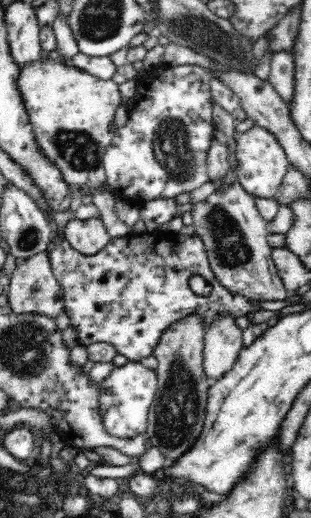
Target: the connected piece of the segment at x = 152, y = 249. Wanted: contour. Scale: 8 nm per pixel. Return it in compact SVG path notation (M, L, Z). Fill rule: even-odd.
M157 231L115 237L102 250L91 255L83 254L71 247L68 241L55 237L48 251L51 254L53 272L64 290L64 310L71 318L72 325L77 327L79 342L83 344L109 342L130 361L139 361L151 355L159 336L169 324L185 317L191 310L207 317L208 324L214 320L213 317L221 308L228 308L239 316L249 313L250 298L246 298L244 294L235 295L217 278L209 261L205 243L197 234L189 236ZM195 274L200 274L212 285L212 293L208 297L196 295L189 287L189 278Z

